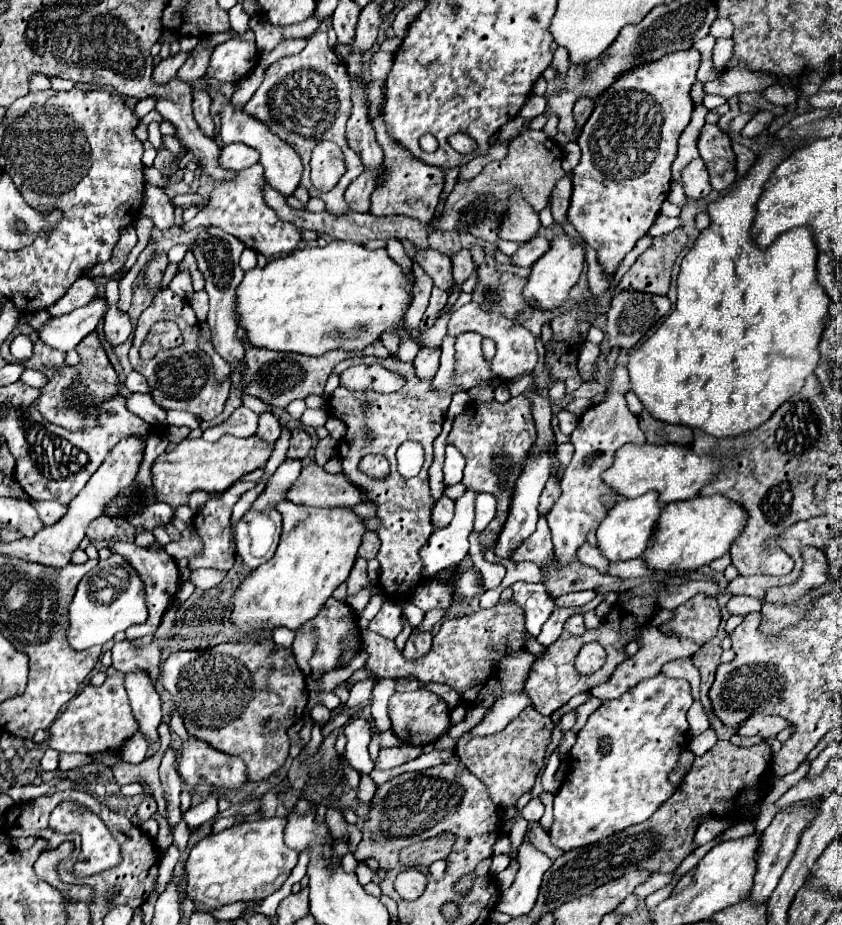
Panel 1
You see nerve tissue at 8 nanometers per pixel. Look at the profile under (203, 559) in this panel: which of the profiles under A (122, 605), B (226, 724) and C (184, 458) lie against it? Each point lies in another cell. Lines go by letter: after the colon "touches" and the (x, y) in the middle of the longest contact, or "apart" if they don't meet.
A: apart
B: apart
C: touches (227, 488)

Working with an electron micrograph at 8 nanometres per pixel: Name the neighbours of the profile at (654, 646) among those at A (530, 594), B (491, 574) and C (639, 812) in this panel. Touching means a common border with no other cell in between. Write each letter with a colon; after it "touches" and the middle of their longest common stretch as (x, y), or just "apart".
A: apart
B: apart
C: touches (632, 687)

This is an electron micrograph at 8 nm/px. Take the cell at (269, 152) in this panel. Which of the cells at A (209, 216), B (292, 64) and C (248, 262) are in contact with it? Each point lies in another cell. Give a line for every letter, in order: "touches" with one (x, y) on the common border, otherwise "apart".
A: touches (263, 172)
B: touches (279, 139)
C: apart

